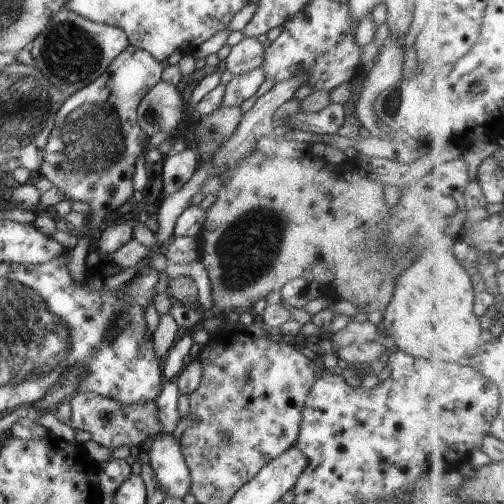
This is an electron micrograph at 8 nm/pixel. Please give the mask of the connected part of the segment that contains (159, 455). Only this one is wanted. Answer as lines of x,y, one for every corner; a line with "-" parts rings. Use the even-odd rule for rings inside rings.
158,434
152,438
148,462
154,471
154,480
166,497
182,498
189,494
191,477
183,464
180,444
172,434

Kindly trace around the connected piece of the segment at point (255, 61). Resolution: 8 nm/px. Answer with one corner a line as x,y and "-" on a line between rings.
244,37
231,47
231,52
222,64
222,69
230,70
233,76
250,72
262,66
264,62
264,46
257,38

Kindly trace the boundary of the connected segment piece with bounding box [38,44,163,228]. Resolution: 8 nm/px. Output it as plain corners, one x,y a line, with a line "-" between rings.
129,44
127,50
97,80
70,95
54,118
38,173
48,178
68,201
88,204
96,216
96,228
100,222
106,221
107,214
115,212
134,194
136,161
145,152
145,144
148,142
137,120
137,107
140,100
161,80
162,72
163,67
148,52

